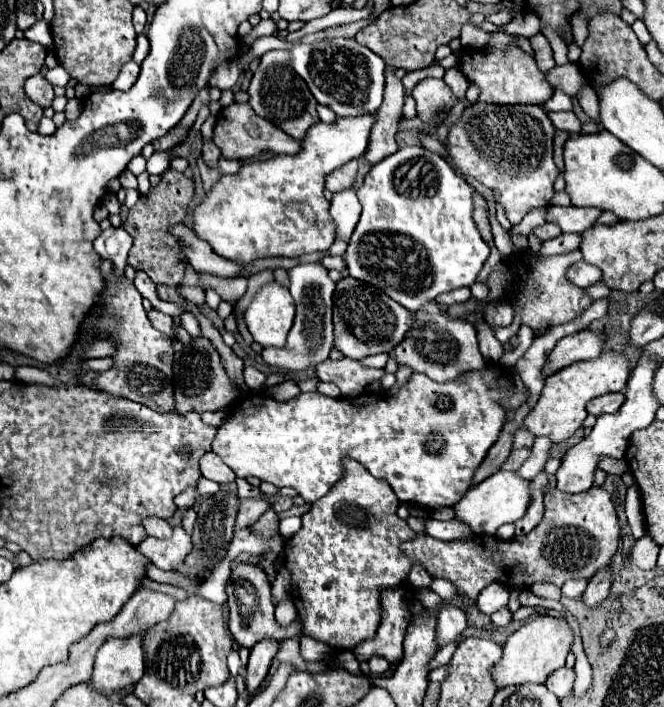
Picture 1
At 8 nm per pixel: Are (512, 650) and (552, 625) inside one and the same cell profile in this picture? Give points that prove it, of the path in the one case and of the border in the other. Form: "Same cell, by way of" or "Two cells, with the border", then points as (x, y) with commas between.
Same cell, by way of (532, 646)

